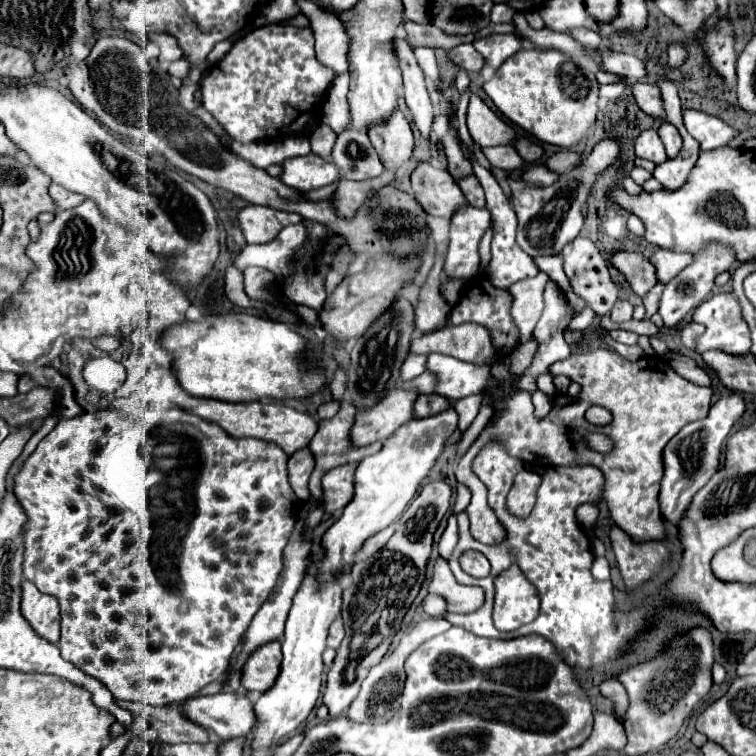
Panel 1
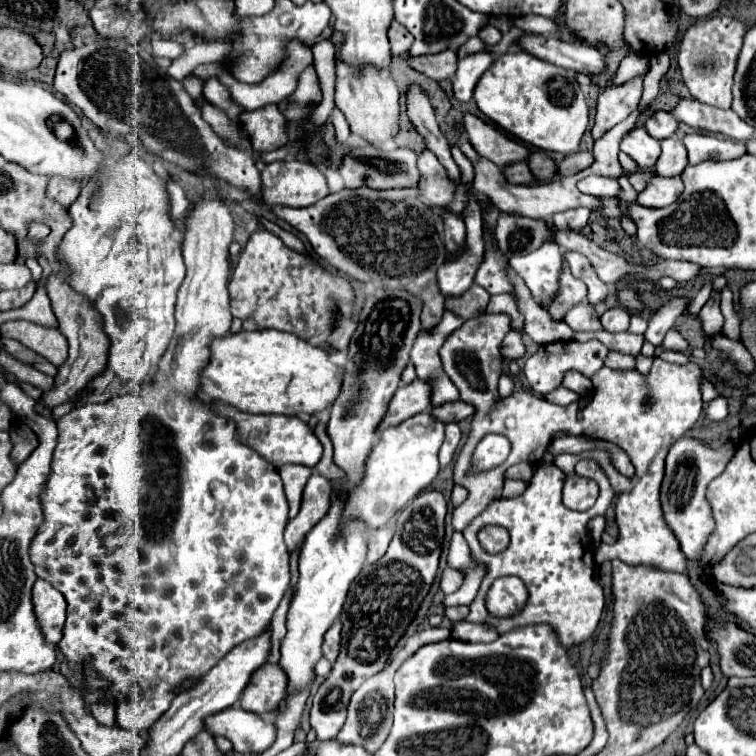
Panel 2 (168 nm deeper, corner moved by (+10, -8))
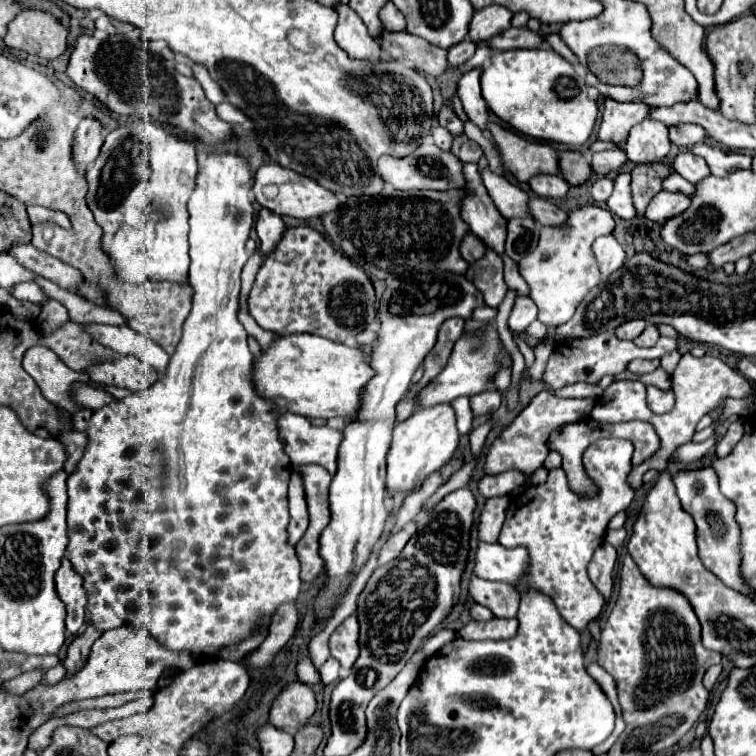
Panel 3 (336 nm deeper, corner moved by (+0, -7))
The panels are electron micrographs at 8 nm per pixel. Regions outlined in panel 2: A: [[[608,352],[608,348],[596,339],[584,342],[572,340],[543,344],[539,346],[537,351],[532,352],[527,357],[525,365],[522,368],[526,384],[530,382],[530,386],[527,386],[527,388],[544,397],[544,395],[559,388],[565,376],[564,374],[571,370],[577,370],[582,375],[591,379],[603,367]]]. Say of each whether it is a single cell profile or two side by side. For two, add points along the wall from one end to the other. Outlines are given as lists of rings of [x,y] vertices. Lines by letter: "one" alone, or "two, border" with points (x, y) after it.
A: one

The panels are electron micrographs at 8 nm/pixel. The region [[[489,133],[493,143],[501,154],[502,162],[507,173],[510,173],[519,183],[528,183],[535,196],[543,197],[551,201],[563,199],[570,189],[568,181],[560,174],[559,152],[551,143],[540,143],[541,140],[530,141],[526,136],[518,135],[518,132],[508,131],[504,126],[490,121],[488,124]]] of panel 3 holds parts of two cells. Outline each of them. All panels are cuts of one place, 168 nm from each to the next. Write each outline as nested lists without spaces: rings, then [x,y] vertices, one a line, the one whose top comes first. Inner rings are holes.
[[[490,121],[488,124],[489,133],[493,139],[493,143],[501,154],[502,162],[507,173],[510,173],[519,183],[528,183],[532,177],[536,175],[558,175],[560,174],[559,152],[551,145],[551,143],[540,143],[541,140],[530,141],[526,136],[518,135],[518,132],[508,131],[504,126]]]
[[[561,174],[536,175],[536,177],[532,177],[532,179],[530,179],[528,185],[535,196],[543,197],[551,201],[563,199],[571,187],[568,184],[568,181],[565,181],[564,176],[561,176]]]

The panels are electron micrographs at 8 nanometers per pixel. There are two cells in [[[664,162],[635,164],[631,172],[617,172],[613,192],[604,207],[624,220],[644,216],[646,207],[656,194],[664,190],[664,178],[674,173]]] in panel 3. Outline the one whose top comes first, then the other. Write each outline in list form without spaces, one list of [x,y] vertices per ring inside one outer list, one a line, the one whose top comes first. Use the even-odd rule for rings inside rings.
[[[664,162],[635,164],[631,170],[631,190],[637,216],[644,216],[646,207],[656,194],[664,190],[664,178],[674,173]]]
[[[617,172],[613,179],[612,195],[608,198],[604,207],[607,207],[613,216],[618,216],[624,220],[637,217],[631,190],[631,172]]]

